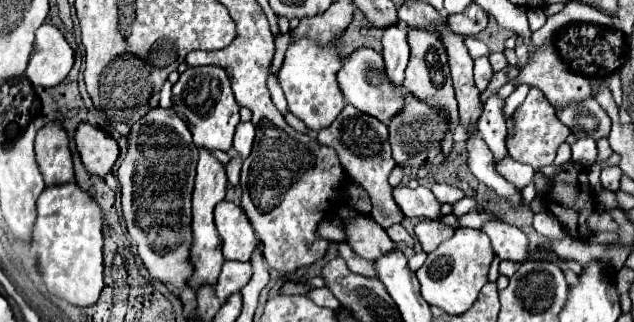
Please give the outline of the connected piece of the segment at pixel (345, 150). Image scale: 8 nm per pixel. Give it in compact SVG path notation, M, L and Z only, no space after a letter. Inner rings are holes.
M348 104L330 128L318 132L318 142L334 148L338 152L338 158L340 158L344 170L348 172L348 176L352 180L356 180L358 184L362 184L362 188L368 192L368 196L372 200L370 216L374 218L374 222L378 222L382 228L390 228L392 224L398 224L404 220L402 210L394 202L392 188L388 184L388 174L396 166L396 162L392 160L386 124L378 122L372 116L358 112L354 106Z

